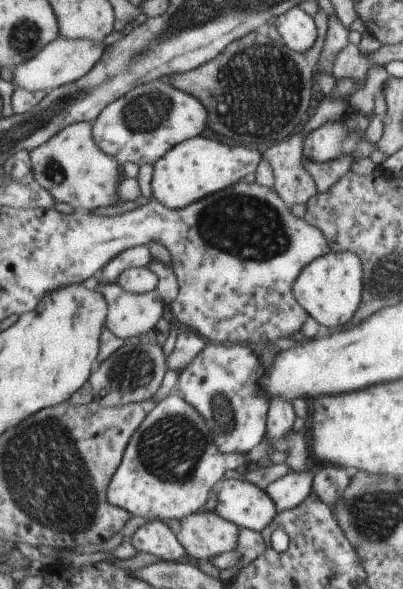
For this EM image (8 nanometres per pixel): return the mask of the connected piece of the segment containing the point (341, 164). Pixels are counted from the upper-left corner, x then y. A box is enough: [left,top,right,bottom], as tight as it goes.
[301,155,355,193]

